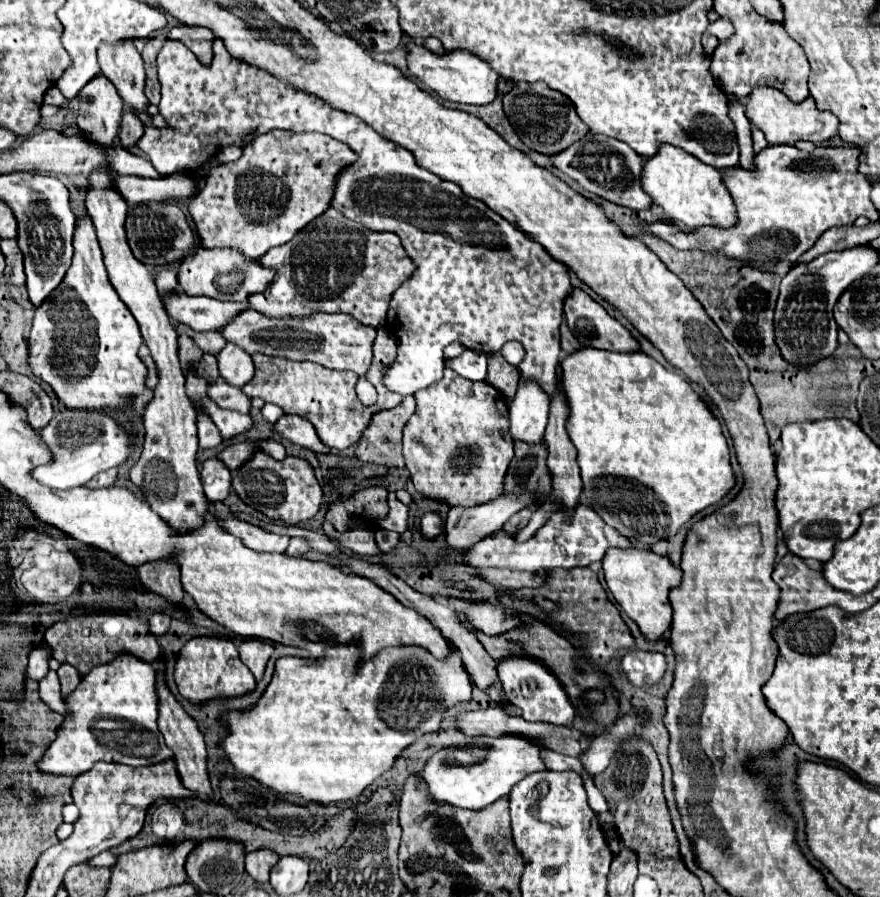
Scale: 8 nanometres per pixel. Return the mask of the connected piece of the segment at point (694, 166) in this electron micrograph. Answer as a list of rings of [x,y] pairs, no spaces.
[[[668,144],[660,146],[660,152],[644,164],[642,188],[652,196],[652,200],[658,206],[664,208],[666,216],[688,228],[698,228],[698,226],[730,228],[738,222],[736,206],[722,180],[722,172],[696,160],[682,148]]]

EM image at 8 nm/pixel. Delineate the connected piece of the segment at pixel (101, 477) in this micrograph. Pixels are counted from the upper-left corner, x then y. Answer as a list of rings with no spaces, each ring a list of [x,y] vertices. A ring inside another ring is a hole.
[[[112,468],[112,470],[108,470],[108,472],[100,472],[100,474],[96,474],[86,486],[90,486],[90,488],[104,488],[104,486],[112,486],[114,484],[114,480],[116,480],[116,474],[118,474],[118,470],[116,468]]]

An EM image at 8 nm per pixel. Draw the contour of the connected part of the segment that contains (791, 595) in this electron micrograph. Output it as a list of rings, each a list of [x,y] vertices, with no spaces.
[[[786,554],[778,562],[778,566],[774,568],[772,578],[780,586],[780,602],[778,602],[778,608],[776,608],[776,614],[774,614],[776,620],[784,620],[784,618],[788,618],[790,614],[796,614],[796,612],[810,612],[810,610],[816,610],[816,608],[822,608],[822,606],[832,606],[832,604],[852,612],[852,594],[846,594],[846,592],[832,588],[824,580],[820,570],[808,568],[798,556]]]

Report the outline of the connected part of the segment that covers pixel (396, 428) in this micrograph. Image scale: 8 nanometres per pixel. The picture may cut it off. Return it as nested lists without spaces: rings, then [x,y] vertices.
[[[406,396],[398,408],[378,412],[372,418],[372,424],[364,430],[356,456],[362,462],[384,464],[404,468],[402,458],[402,428],[414,412],[414,398]]]

